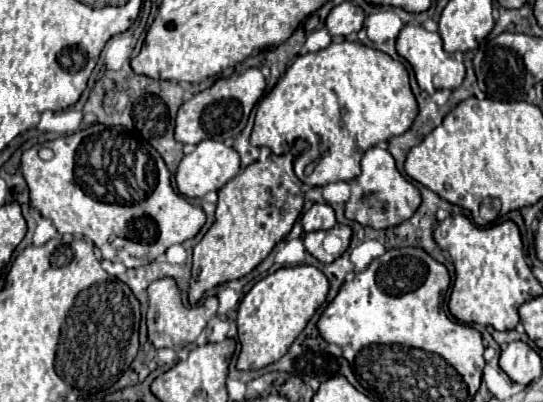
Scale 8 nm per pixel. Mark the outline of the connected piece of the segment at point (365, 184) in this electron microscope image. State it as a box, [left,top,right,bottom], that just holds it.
[346,146,420,230]

